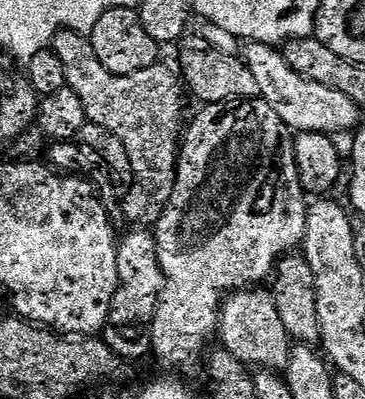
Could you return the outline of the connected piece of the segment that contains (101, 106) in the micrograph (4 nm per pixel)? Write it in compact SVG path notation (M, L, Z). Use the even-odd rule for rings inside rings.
M57 32L52 51L64 66L66 86L84 102L87 121L112 130L112 134L124 142L124 150L128 150L134 181L130 192L120 202L123 217L127 221L130 219L134 226L157 225L172 198L178 173L180 133L184 128L181 124L184 88L175 69L165 68L165 63L159 62L148 70L117 76L100 66L96 50L92 50L89 39L81 32Z

